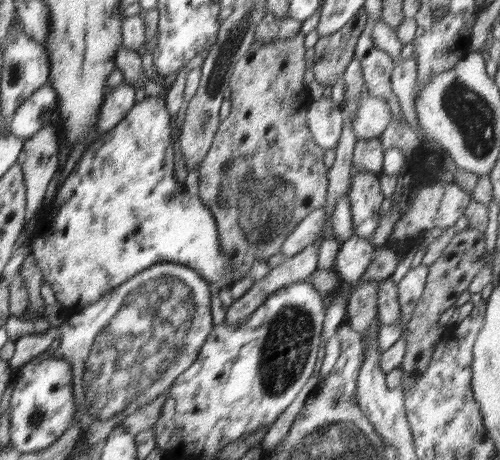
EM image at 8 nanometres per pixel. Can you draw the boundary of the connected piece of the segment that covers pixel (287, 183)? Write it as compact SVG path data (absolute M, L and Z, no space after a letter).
M300 32L287 40L280 40L272 43L253 42L253 44L247 49L247 53L244 57L238 60L238 63L234 66L233 74L229 81L231 89L230 113L220 122L214 139L212 140L212 145L210 146L206 157L204 157L204 161L202 161L198 168L199 196L202 203L214 216L221 250L229 257L229 262L233 269L233 277L231 277L232 284L234 284L234 281L237 281L248 274L250 267L252 267L252 263L254 263L256 259L265 259L265 261L267 261L269 257L280 252L280 248L282 247L284 240L286 240L288 235L290 235L290 232L309 213L312 213L315 209L323 207L323 203L327 196L328 169L323 163L325 149L320 147L314 141L313 135L308 127L307 113L312 98L309 96L306 86L304 86L304 73L306 71L304 68L306 67L306 62L304 60L304 53L306 50L304 47L304 37L305 35Z

